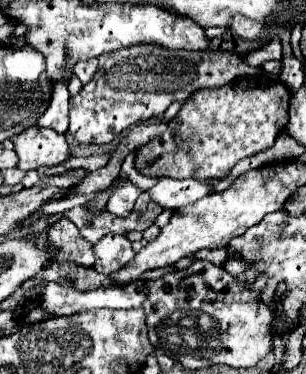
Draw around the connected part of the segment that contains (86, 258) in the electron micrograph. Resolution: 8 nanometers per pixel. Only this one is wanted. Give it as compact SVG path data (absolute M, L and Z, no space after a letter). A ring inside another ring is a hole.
M67 218L59 220L57 224L53 224L49 228L47 236L59 248L57 262L71 260L71 262L77 262L79 266L85 266L85 268L93 266L93 260L95 260L95 256L93 256L93 244L87 242L79 234L79 228L71 220L67 220Z

